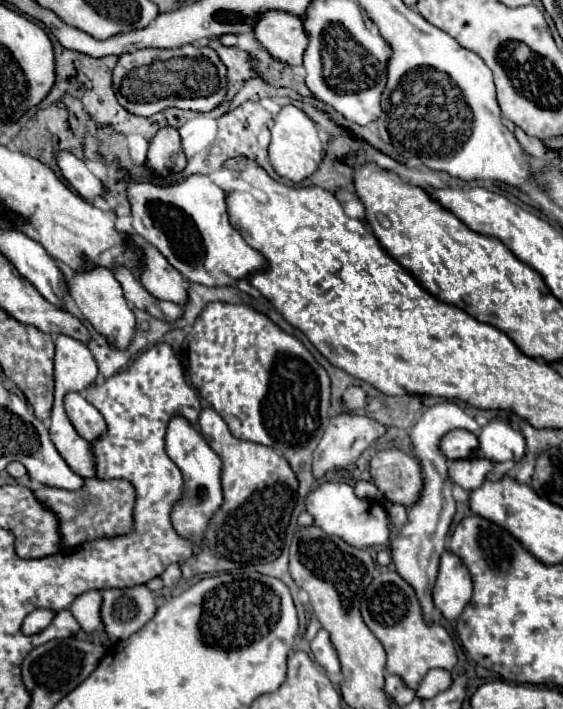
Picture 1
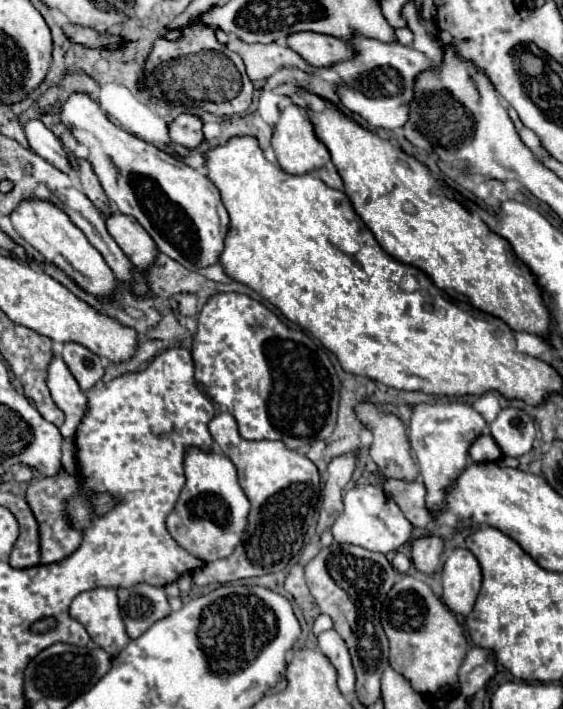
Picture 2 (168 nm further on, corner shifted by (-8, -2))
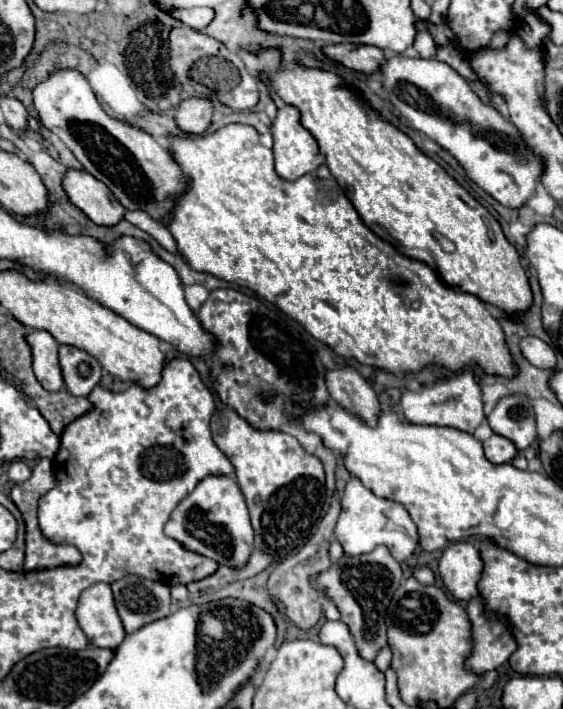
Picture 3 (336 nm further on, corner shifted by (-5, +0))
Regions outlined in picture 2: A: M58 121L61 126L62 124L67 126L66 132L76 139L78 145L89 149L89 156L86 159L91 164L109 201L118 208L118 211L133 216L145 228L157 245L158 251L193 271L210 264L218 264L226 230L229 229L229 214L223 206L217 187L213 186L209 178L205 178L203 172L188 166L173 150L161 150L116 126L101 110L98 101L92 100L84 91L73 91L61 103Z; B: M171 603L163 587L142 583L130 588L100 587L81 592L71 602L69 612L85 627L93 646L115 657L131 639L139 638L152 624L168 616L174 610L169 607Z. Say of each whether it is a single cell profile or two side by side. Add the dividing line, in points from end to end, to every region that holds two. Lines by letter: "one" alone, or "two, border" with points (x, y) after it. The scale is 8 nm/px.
A: one
B: two, border (116, 589), (117, 602), (125, 631), (132, 638)

